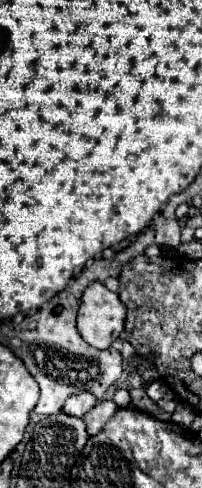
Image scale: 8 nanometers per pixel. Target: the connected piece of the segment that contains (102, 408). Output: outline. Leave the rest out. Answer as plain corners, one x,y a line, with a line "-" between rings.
102,401
98,403
92,411
88,411
84,415
84,421
88,425
88,433
90,435
96,435
102,431
102,427
112,419
112,415
118,411
120,407
114,403
114,401

